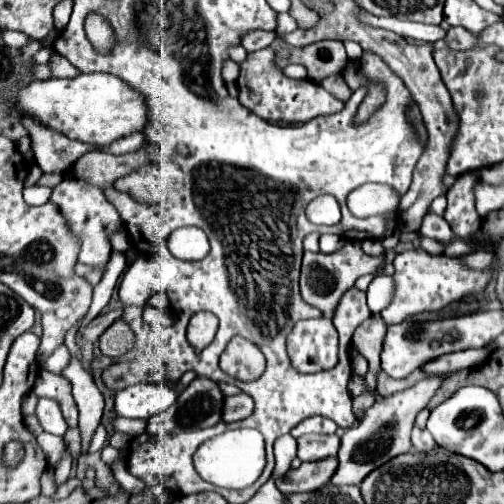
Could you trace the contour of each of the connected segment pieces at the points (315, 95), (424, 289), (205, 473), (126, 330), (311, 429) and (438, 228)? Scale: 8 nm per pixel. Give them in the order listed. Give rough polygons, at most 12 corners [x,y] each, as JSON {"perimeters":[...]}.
{"perimeters":[[[270,47],[240,63],[238,99],[266,121],[314,119],[330,93],[286,77]],[[408,249],[394,259],[394,299],[402,323],[478,297],[490,269]],[[254,429],[204,441],[200,477],[226,489],[250,487],[266,465]],[[118,319],[100,335],[108,357],[132,351],[136,335]],[[326,417],[300,421],[290,435],[336,433],[338,425]],[[432,211],[420,233],[442,243],[454,239],[450,225]]]}

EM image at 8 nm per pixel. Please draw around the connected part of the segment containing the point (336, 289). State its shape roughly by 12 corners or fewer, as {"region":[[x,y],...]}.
{"region":[[348,241],[334,253],[304,251],[302,299],[332,317],[340,297],[382,257]]}

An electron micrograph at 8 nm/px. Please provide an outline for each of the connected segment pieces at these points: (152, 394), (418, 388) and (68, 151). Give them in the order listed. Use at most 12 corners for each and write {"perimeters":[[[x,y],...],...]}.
{"perimeters":[[[156,383],[116,393],[118,417],[150,419],[176,395]],[[452,373],[374,403],[342,435],[332,485],[412,451],[416,415]],[[34,119],[22,123],[34,139],[44,173],[68,173],[98,149],[64,139]]]}

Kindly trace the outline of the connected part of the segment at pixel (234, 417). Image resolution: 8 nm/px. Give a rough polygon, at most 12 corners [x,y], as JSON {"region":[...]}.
{"region":[[246,393],[224,397],[224,423],[246,419],[254,401]]}

